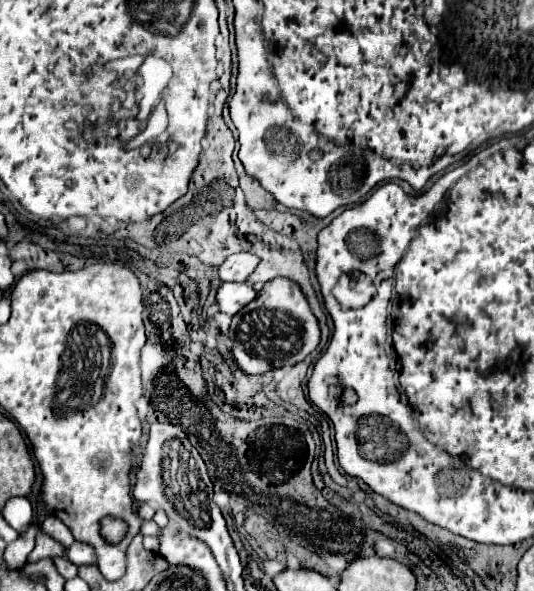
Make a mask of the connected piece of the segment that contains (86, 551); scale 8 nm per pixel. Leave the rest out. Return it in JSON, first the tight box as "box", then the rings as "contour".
{"box":[67,542,97,566],"contour":[[[73,542],[73,544],[71,544],[67,558],[69,558],[73,564],[77,564],[77,566],[97,564],[95,548],[89,548],[89,546],[79,546],[79,542]]]}

